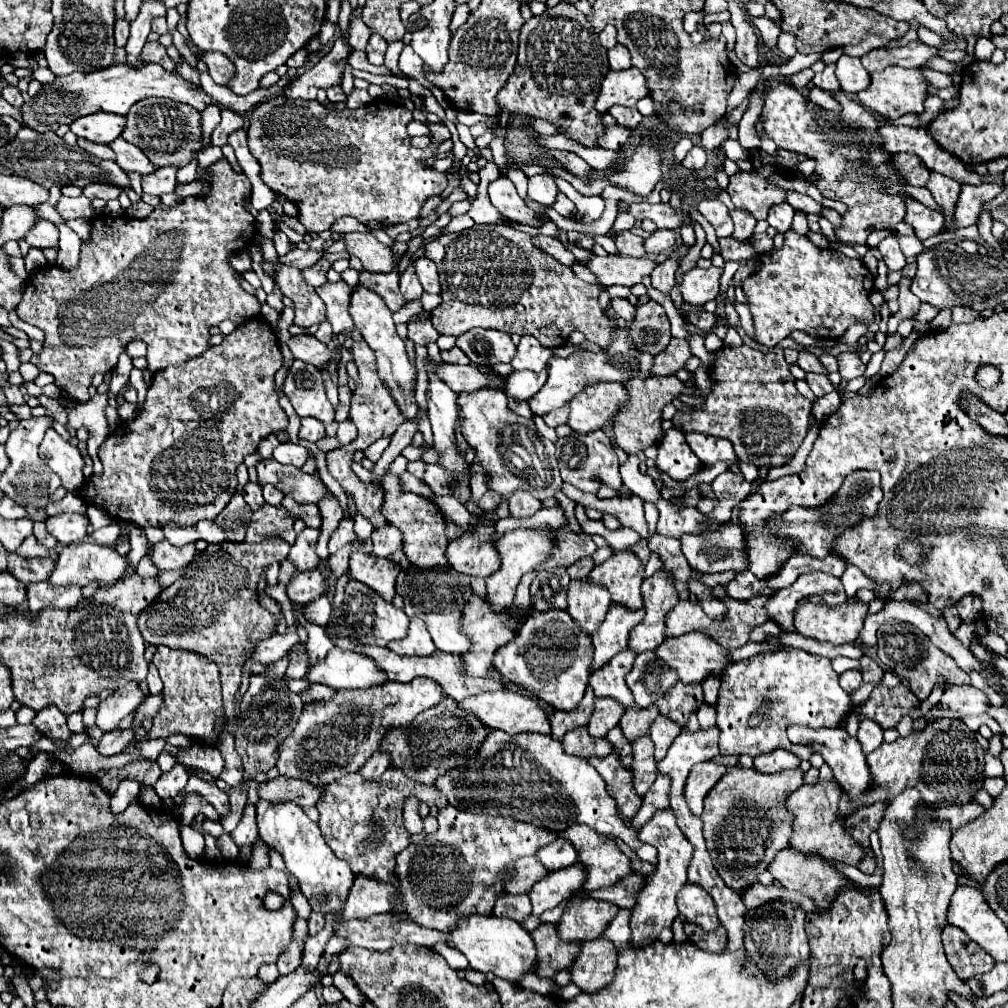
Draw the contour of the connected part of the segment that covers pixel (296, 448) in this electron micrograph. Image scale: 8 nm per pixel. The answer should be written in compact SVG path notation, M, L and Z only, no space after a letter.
M280 443L274 449L274 459L282 465L294 465L294 467L302 467L308 459L308 451L302 445L294 445L294 443Z

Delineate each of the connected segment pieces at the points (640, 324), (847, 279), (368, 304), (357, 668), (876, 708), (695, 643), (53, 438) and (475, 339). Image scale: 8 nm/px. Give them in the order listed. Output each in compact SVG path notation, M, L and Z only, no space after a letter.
M648 301L636 311L636 317L630 325L632 343L650 355L658 355L666 349L670 341L670 321L664 313L664 307L656 301Z
M786 233L782 249L772 247L766 255L758 257L758 269L742 283L742 291L748 297L750 313L754 317L756 341L768 347L774 347L778 341L788 337L792 331L802 331L820 339L838 339L854 323L872 323L872 305L868 301L874 291L874 275L866 269L862 261L848 259L834 249L814 247L806 235Z
M356 285L352 289L350 309L348 311L350 311L350 317L354 319L354 327L364 335L366 343L376 353L376 363L378 363L378 371L380 371L382 381L394 393L394 399L402 407L402 413L408 419L414 419L416 401L412 397L412 391L414 391L414 383L416 383L416 371L414 371L412 363L408 361L408 355L406 355L406 349L404 349L404 341L396 333L396 327L394 327L394 321L392 321L392 311L386 307L384 299L376 291L368 291L362 285Z
M340 647L330 649L324 661L308 671L308 679L334 689L368 689L388 681L386 671L382 671L372 657Z
M904 685L898 687L876 687L868 701L862 703L860 717L874 719L884 729L896 727L898 721L910 711L920 709L918 697Z
M698 631L666 637L654 653L678 673L682 683L700 683L706 675L720 675L722 667L730 661L728 653L710 635Z
M54 429L46 431L44 441L40 443L40 457L48 463L48 467L56 475L60 475L62 485L68 491L72 491L76 485L80 485L84 481L84 475L82 475L84 459L80 455L78 447L74 447L72 443L62 439L62 435L56 433Z
M470 329L456 339L456 345L476 365L498 365L510 363L516 355L516 345L508 333L496 329Z

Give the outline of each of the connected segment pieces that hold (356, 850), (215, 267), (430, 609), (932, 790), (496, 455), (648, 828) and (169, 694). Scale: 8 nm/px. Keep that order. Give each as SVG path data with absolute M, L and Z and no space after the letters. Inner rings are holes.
M390 771L376 779L376 781L364 781L358 773L342 777L330 785L326 785L324 799L318 801L320 821L318 827L322 829L322 837L326 845L334 851L338 859L344 859L354 875L364 873L370 879L376 879L380 883L388 883L396 889L394 895L394 907L392 915L398 921L408 921L408 915L402 911L402 895L400 895L400 881L396 875L396 855L410 845L410 833L404 827L402 819L402 805L404 799L414 795L420 803L429 807L445 807L448 802L444 794L433 786L427 786L415 780L406 779L402 771Z
M220 159L200 175L210 189L208 193L186 197L176 207L156 207L148 219L132 219L128 215L110 217L98 215L92 219L92 243L82 243L78 271L64 271L48 265L30 275L24 287L24 297L16 307L22 321L40 327L46 333L44 349L32 357L32 363L56 377L56 385L68 395L86 401L90 379L96 373L112 371L120 351L132 339L144 339L148 345L148 367L156 373L170 365L184 367L190 359L204 353L210 345L208 325L218 325L224 319L242 325L260 315L260 303L240 285L240 275L230 265L230 255L250 247L246 235L252 227L248 199L252 185L246 175L236 173L228 159Z
M452 567L446 569L402 569L396 579L396 591L404 597L404 611L420 617L432 633L434 645L446 653L466 653L470 649L470 637L462 633L462 613L458 603L446 603L446 599L462 599L462 593L472 593L470 575L458 573Z
M938 717L928 723L922 731L912 731L908 737L898 737L894 743L882 743L878 749L866 755L866 763L872 773L872 791L856 801L842 797L842 817L846 817L854 807L868 807L870 803L884 802L902 793L904 789L918 789L922 799L934 807L948 807L948 805L968 805L976 791L984 789L984 749L976 741L976 733L968 729L968 725L960 719L952 717Z
M500 389L462 393L462 395L458 395L458 405L464 413L462 433L468 441L468 445L472 445L476 449L476 459L478 459L476 463L482 465L482 469L488 477L488 481L486 481L488 489L496 491L502 497L510 497L514 491L526 491L526 493L532 493L540 501L544 501L546 497L554 497L554 493L562 489L562 477L558 471L554 443L550 443L538 435L532 419L524 419L524 417L516 415L508 407L508 399ZM508 427L512 427L512 443L520 443L522 447L526 447L526 451L530 453L530 459L518 457L514 453L514 447L510 447L510 451L502 449L502 433Z
M670 807L656 811L654 817L638 831L638 837L644 843L650 843L658 849L658 863L654 875L646 877L646 887L642 889L642 895L638 895L638 903L632 909L630 927L632 927L634 943L652 943L654 939L658 939L658 933L664 927L670 927L678 915L676 895L682 889L682 885L688 881L686 871L692 859L692 847L686 841L686 835L676 825L676 815L674 811L670 811Z
M160 645L154 653L154 665L160 671L160 679L164 683L166 703L162 711L154 717L154 725L150 729L150 739L168 737L172 733L184 733L194 739L202 739L206 745L218 745L218 737L222 733L222 695L220 695L220 677L218 667L204 655L192 651L180 651L172 647Z

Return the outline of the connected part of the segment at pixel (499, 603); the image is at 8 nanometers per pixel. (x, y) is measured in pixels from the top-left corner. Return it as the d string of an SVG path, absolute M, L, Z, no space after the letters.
M534 527L534 529L514 529L514 531L508 531L504 533L498 541L496 541L496 547L502 555L502 565L500 569L486 577L486 601L490 601L490 605L496 609L496 611L502 611L504 607L510 607L512 605L512 599L514 599L514 591L522 579L524 573L530 573L530 571L536 571L548 557L552 557L554 549L558 547L558 539L556 539L556 529L550 529L550 527Z

